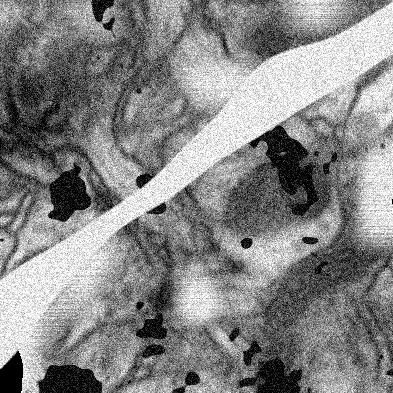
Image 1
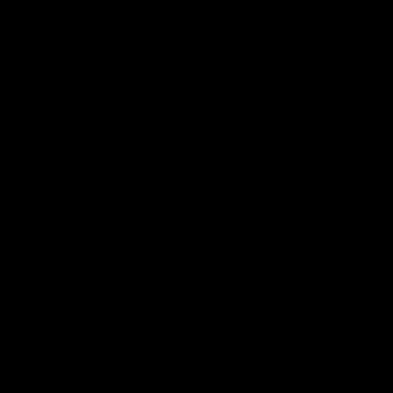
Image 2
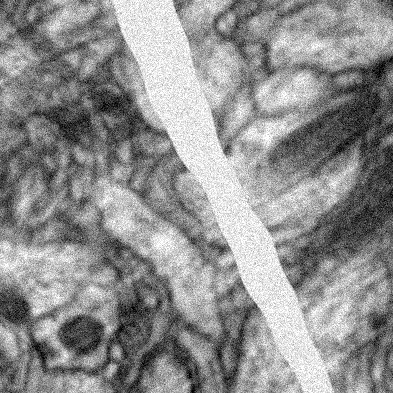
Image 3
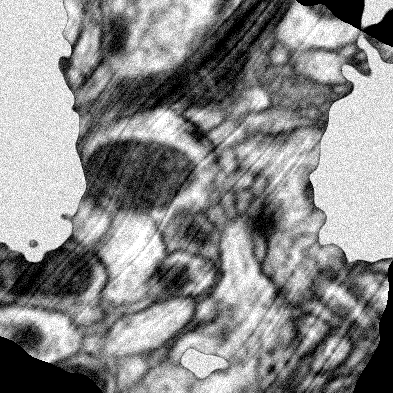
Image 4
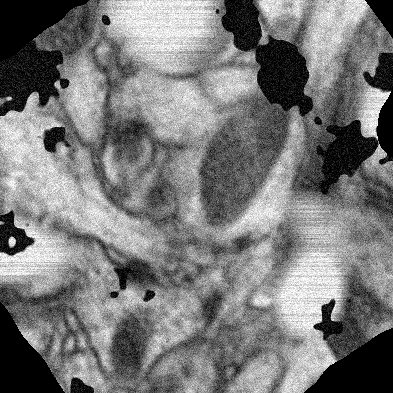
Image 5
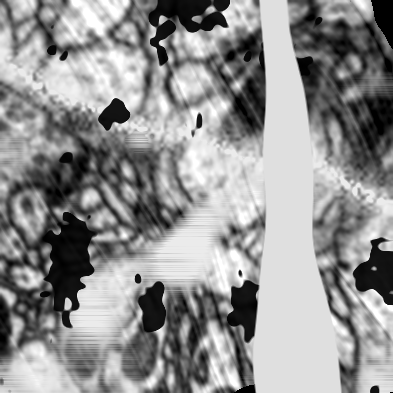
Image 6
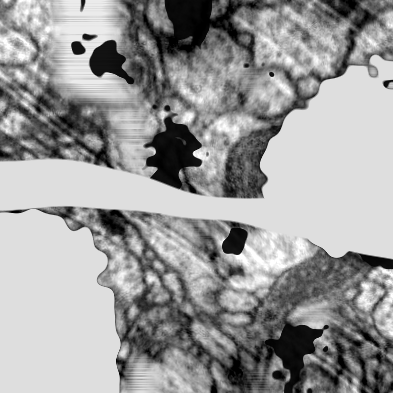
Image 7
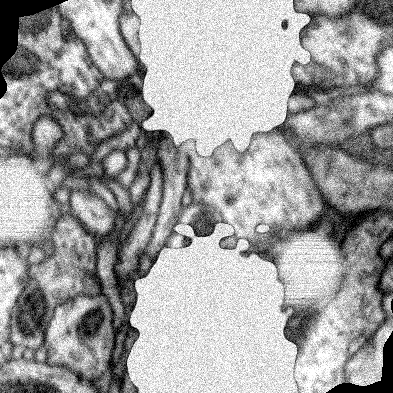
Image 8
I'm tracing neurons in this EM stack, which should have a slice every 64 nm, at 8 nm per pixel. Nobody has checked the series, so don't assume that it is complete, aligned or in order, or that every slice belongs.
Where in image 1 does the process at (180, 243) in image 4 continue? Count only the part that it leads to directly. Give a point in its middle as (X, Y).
(144, 145)

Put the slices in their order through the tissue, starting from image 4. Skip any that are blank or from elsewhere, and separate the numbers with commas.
4, 5, 1, 7, 3, 6, 8

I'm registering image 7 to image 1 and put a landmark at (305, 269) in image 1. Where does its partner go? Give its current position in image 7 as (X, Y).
(293, 278)

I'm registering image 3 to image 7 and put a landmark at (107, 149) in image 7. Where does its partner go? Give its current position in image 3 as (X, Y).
(86, 162)

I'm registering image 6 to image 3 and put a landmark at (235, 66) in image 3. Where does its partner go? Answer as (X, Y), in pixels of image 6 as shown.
(149, 67)

